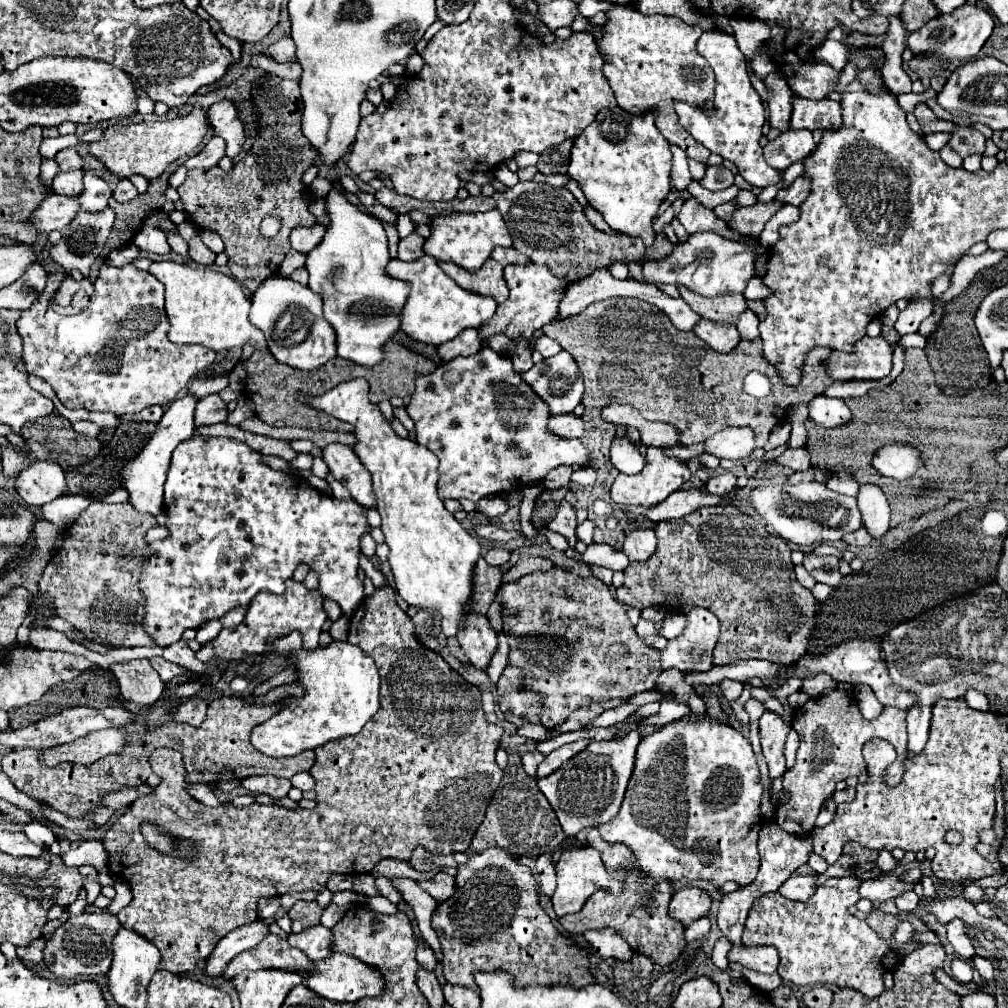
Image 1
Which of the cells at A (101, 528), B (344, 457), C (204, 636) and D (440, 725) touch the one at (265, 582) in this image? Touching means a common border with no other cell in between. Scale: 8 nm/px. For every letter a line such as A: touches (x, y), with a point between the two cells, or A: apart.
A: touches (143, 614)
B: touches (359, 503)
C: touches (207, 622)
D: touches (357, 608)

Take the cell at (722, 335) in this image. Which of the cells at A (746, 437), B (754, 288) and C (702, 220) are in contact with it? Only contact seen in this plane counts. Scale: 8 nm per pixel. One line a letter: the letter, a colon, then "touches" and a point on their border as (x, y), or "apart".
A: apart
B: apart
C: apart

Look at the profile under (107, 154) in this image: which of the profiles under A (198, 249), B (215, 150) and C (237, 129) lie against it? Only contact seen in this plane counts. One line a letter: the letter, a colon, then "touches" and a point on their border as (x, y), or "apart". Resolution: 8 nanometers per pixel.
A: apart
B: touches (194, 154)
C: touches (206, 119)

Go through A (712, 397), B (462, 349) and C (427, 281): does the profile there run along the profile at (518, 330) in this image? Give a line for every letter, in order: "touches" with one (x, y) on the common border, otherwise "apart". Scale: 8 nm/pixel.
A: touches (548, 323)
B: touches (479, 337)
C: touches (488, 319)

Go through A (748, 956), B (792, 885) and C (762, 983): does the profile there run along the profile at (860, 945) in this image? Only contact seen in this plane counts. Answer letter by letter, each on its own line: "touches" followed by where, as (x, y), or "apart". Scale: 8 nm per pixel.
A: touches (767, 945)
B: touches (797, 901)
C: touches (781, 977)

